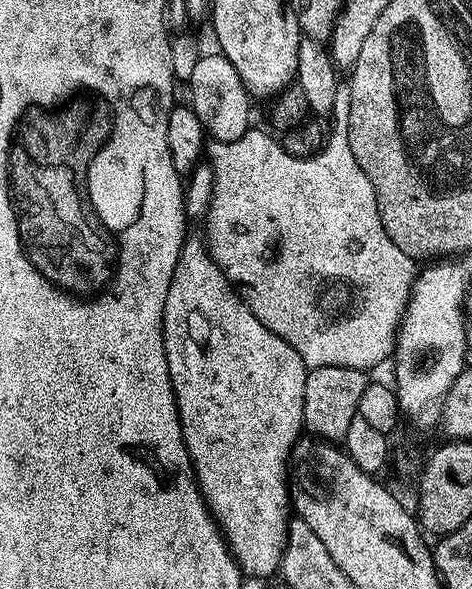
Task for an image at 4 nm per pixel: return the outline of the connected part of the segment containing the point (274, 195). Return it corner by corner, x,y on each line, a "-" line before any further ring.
340,95
337,98
330,114
330,121
332,121
332,129
330,125
324,145
310,157
295,157
287,153
271,132
263,133
256,127
249,128
247,133
234,142
212,141
206,149
207,160
212,166
212,198
208,204
208,212
202,218
202,224
204,224
202,237
205,242
209,239
236,239
236,245
248,247
244,253
256,253
256,265
248,265
248,261
244,261
242,265
225,271
226,279
231,285
235,285
236,292
250,307
252,314
267,329
274,331
278,339
286,339
286,343
290,343
294,351
298,351
298,355
304,360
308,369
354,367
372,371
375,365
382,364
387,357
389,360
393,352
396,344
396,331
404,317
404,308
408,306
408,296
412,293
412,284
416,282
418,265
413,257
406,255
406,251
402,251
402,247
398,247
398,243
394,243
394,239
390,239
390,235
386,235
386,227
382,227
382,219
378,215
374,187
370,187
370,179
366,179
366,171
358,167
358,159
354,159
354,151
350,151
350,139
348,138
350,103
347,96

